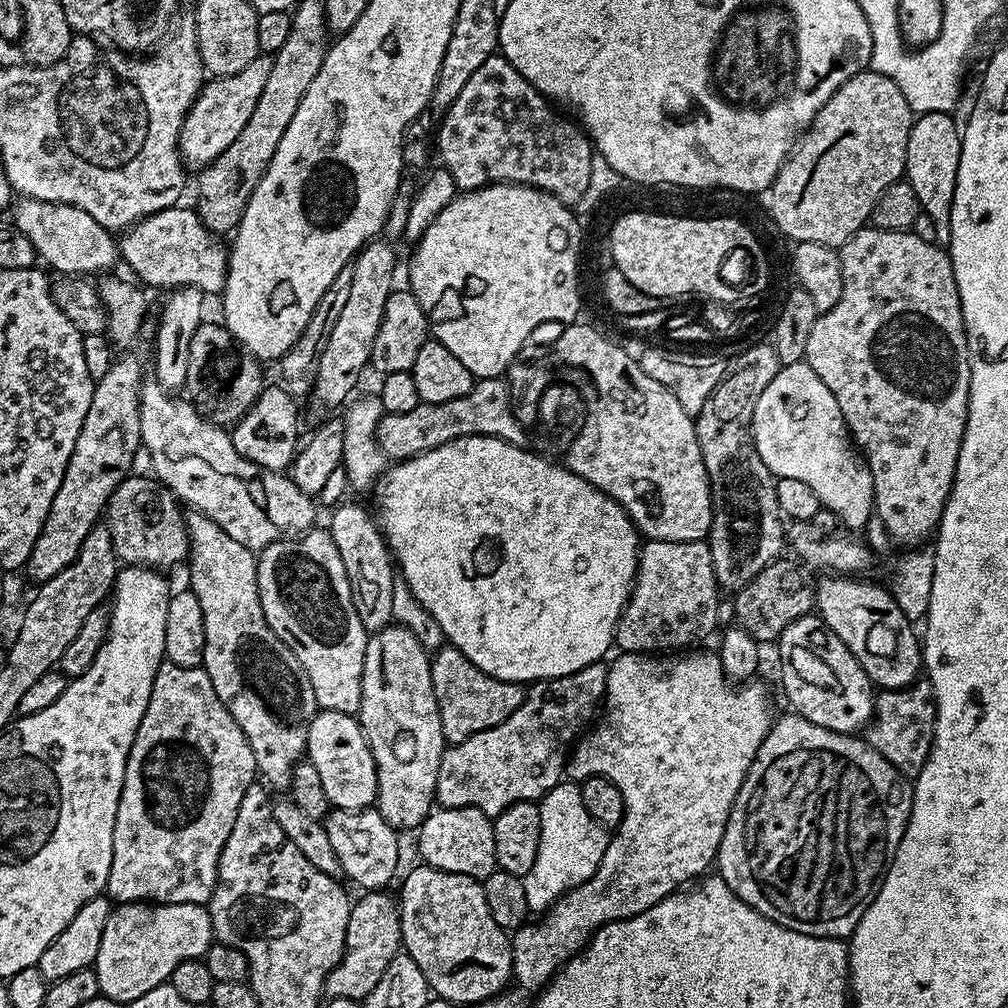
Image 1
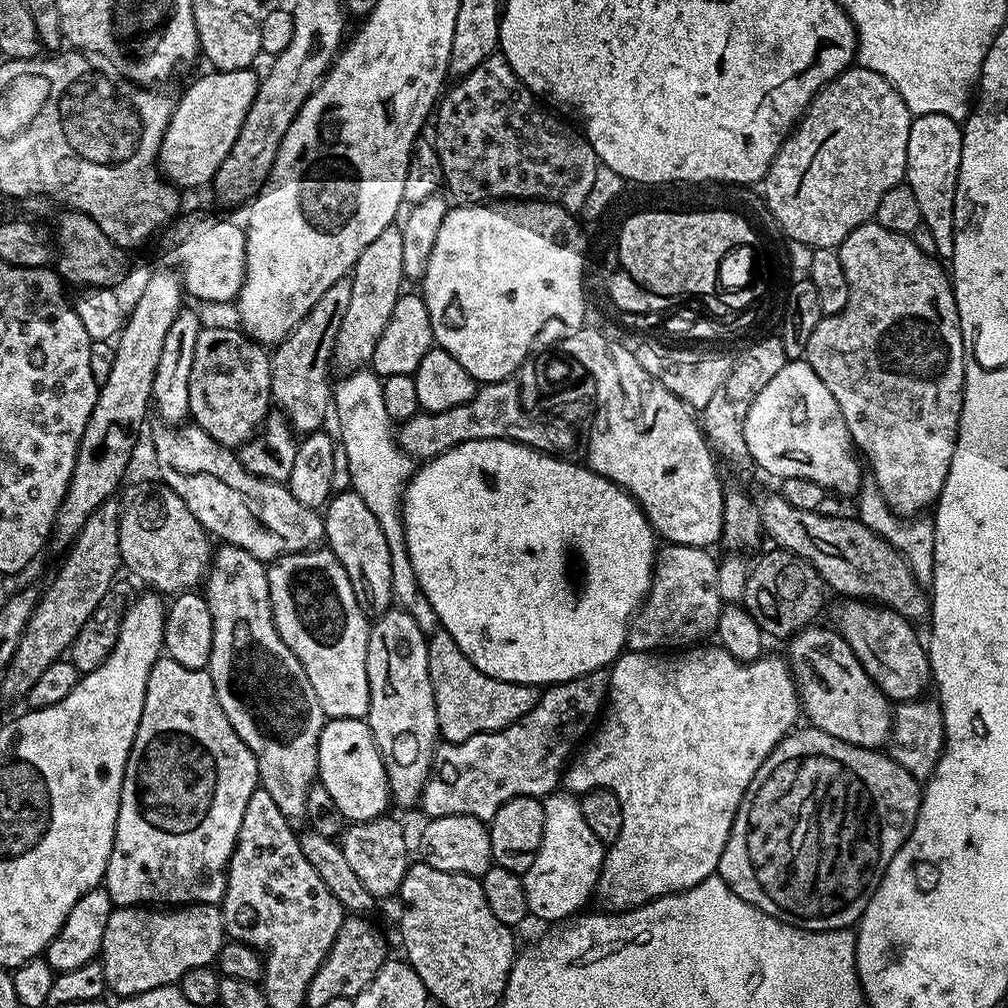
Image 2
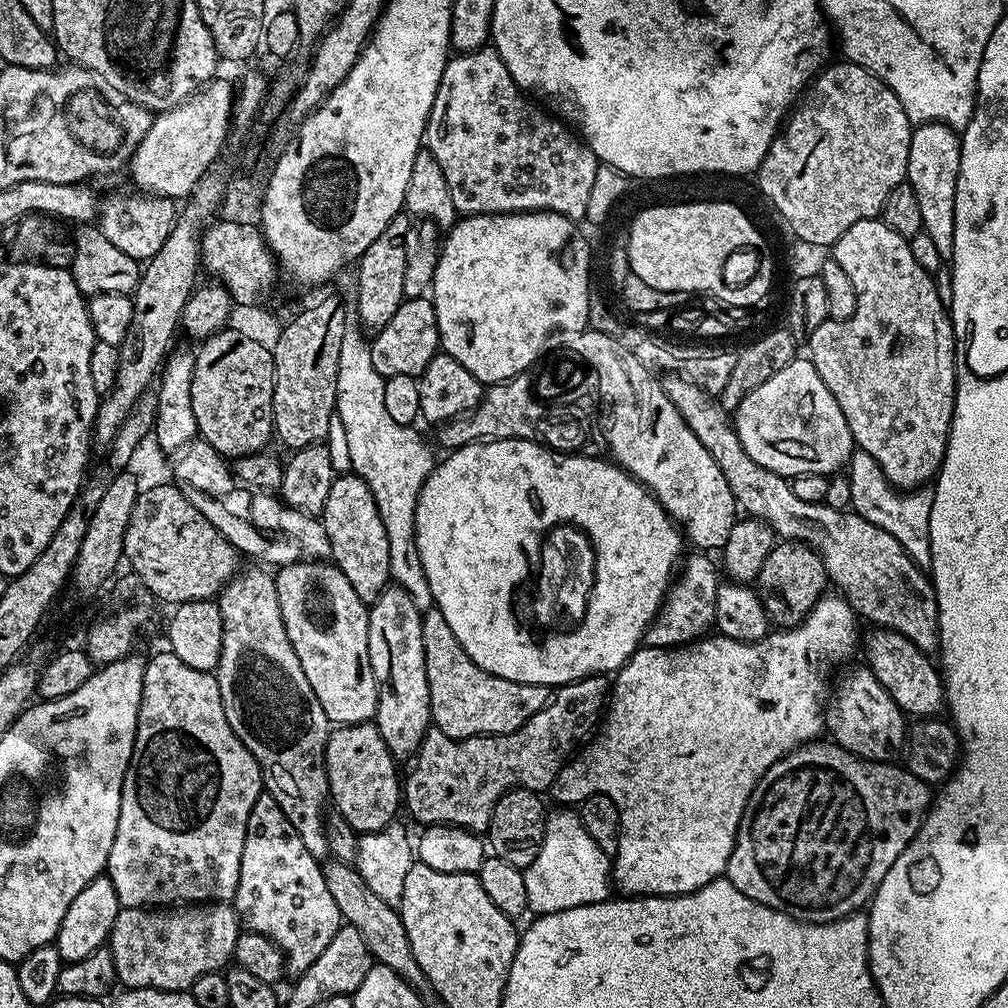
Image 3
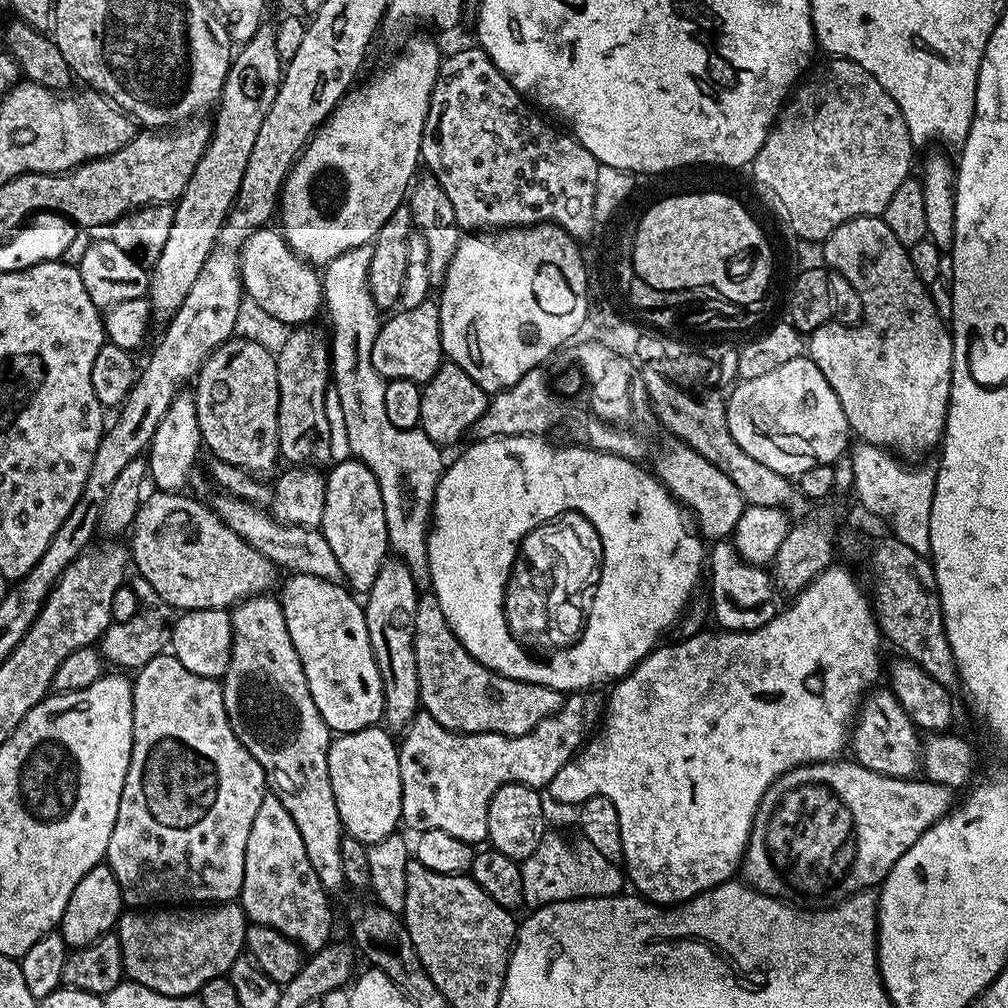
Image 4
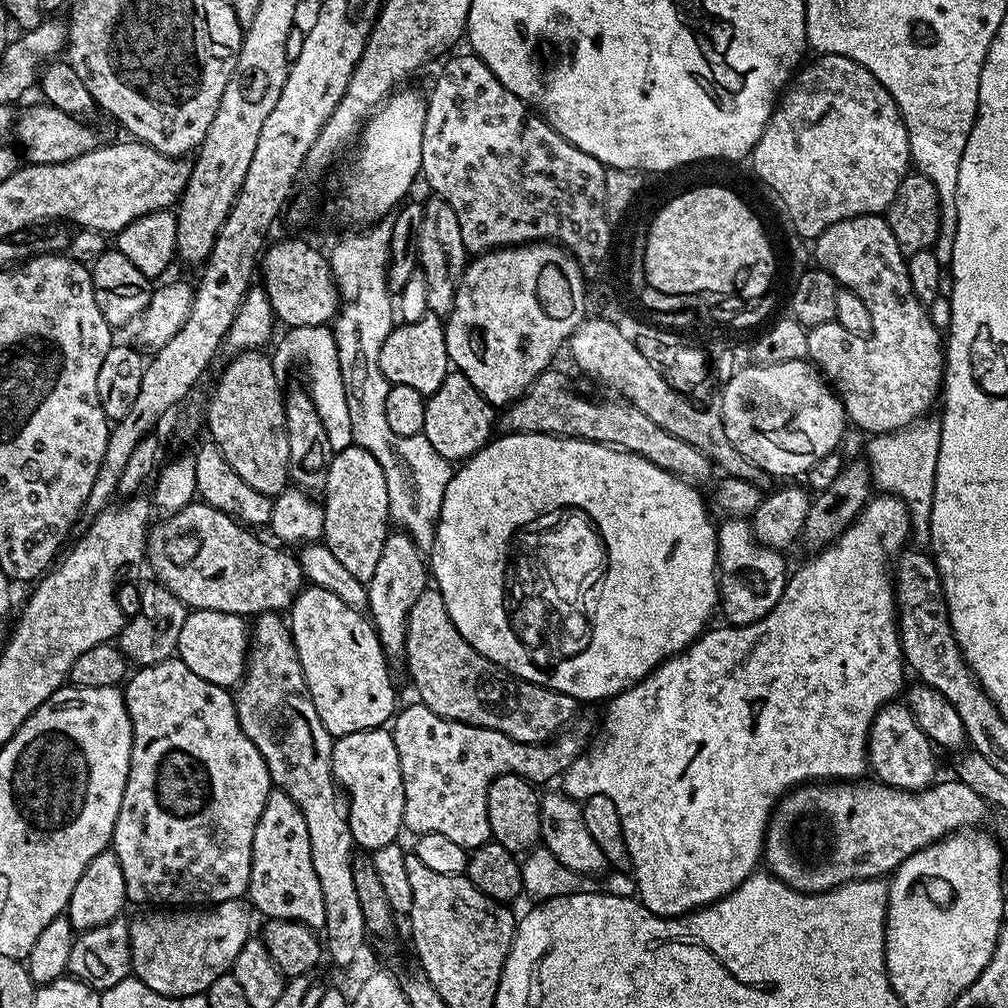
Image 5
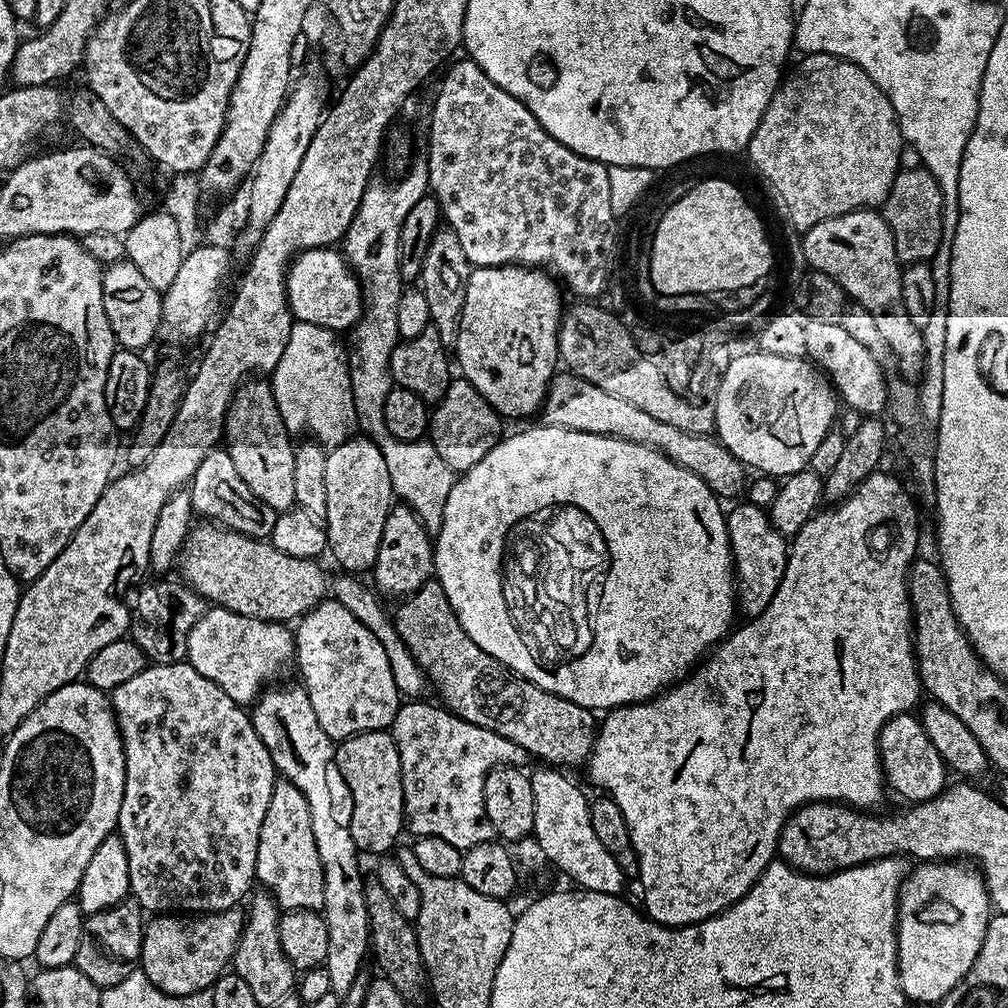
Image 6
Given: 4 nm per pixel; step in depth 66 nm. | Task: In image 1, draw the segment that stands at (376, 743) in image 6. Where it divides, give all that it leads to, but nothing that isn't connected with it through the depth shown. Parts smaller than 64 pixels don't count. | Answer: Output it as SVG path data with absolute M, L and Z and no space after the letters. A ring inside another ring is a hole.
M329 708L317 711L316 717L310 722L308 731L308 747L306 759L312 763L314 770L322 778L322 787L326 790L326 798L333 809L341 808L347 812L363 812L376 803L378 790L378 774L374 766L374 754L366 742L364 732L360 729L359 719L353 714L342 714Z

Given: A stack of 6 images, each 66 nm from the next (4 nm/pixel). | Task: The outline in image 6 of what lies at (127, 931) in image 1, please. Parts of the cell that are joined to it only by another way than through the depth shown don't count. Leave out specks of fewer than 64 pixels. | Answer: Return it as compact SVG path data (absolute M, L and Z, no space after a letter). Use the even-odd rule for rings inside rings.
M239 907L228 908L225 912L153 915L144 925L139 971L144 972L158 990L171 996L189 996L211 989L212 983L224 975L232 963L232 955L240 941L245 919L245 913Z

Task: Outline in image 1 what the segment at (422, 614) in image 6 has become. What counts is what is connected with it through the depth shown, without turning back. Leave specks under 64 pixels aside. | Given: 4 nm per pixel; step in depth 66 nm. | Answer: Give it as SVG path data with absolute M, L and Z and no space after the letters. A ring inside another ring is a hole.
M445 646L439 648L431 657L432 685L434 698L438 702L438 714L442 718L442 734L449 745L466 742L482 730L506 722L518 706L522 706L526 691L523 683L514 680L499 680L474 666L466 654L456 648Z

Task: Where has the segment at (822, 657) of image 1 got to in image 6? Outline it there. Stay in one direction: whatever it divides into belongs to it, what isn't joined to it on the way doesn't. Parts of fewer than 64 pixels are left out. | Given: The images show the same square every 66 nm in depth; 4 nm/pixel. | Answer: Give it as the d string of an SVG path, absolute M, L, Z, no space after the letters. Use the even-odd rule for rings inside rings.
M901 714L890 718L886 726L880 731L880 765L884 768L884 779L887 787L892 788L912 804L921 804L934 798L939 792L944 791L949 783L950 769L944 763L942 754L934 750L934 742L920 725L919 719L912 714Z

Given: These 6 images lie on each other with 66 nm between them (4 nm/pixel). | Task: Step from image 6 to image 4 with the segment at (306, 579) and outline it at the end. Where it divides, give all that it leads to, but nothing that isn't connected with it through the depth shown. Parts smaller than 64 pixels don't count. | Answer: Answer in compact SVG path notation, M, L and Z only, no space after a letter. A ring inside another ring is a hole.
M159 490L153 491L151 494L143 497L138 514L134 518L130 529L130 537L132 536L132 544L130 543L130 560L136 564L136 572L142 578L146 578L146 582L150 582L150 586L154 586L154 590L160 599L166 601L170 607L177 610L206 610L207 608L223 608L231 609L233 606L240 603L241 600L249 600L251 596L268 594L273 591L272 587L276 584L276 572L278 573L277 565L272 563L270 558L266 558L266 554L262 554L258 550L254 550L254 546L250 546L250 542L246 542L238 534L234 534L234 530L230 530L230 526L224 524L224 520L211 507L208 508L204 504L199 504L196 500L191 500L190 497L184 496L180 492L162 492Z

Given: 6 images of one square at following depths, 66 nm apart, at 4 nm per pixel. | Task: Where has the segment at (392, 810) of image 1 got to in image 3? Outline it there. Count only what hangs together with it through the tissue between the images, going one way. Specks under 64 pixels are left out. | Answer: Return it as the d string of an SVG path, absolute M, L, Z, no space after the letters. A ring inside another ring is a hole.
M389 586L368 608L368 653L378 686L375 726L393 757L415 757L429 730L432 711L422 650L422 613L406 590Z

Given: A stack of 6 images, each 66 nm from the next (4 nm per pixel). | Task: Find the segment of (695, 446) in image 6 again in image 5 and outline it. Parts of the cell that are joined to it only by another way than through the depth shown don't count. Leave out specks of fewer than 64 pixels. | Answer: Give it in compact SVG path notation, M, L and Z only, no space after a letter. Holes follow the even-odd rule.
M549 366L517 400L503 409L498 424L505 433L547 432L549 436L574 436L578 440L611 444L613 448L633 452L662 466L662 470L673 472L693 486L701 486L711 478L714 473L712 461L690 446L690 442L674 438L674 434L662 430L662 426L646 418L646 414L632 404L616 400L592 401L590 397L576 392L566 373L559 372L556 366Z

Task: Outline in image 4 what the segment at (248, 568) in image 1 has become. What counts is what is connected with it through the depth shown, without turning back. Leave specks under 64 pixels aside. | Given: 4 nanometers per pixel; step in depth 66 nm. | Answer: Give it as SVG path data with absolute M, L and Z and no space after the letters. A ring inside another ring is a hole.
M272 594L251 596L249 600L241 600L235 605L230 615L232 653L230 666L222 678L230 726L234 734L238 734L242 746L246 746L246 750L250 750L252 757L262 766L271 795L276 796L278 802L286 806L290 818L294 818L294 826L298 826L298 834L302 834L302 843L306 845L306 858L310 858L310 866L314 866L318 882L322 882L325 892L335 894L339 888L345 887L342 874L342 838L346 833L340 821L338 806L334 802L334 790L330 786L330 729L326 726L322 714L318 714L314 698L310 698L310 686L306 682L302 662L294 650L294 642L290 642L290 630L286 630L286 618L279 599Z

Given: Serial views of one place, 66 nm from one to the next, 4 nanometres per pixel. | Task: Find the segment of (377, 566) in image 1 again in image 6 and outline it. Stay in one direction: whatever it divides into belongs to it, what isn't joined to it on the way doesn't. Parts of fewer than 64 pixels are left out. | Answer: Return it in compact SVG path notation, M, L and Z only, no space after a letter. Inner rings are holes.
M349 438L331 449L325 458L326 520L324 531L328 534L327 551L341 564L348 574L361 574L375 569L378 558L378 542L382 542L382 530L386 526L388 512L394 507L394 493L390 482L390 470L386 470L386 458L373 440Z

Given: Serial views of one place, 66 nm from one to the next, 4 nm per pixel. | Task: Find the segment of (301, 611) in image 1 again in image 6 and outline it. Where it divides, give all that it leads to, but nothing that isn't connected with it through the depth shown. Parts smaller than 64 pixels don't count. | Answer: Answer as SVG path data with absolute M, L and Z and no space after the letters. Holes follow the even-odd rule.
M325 598L316 607L301 616L294 628L294 664L300 667L302 687L308 692L314 715L333 742L349 740L360 732L379 732L387 729L396 716L402 697L394 686L394 674L390 674L390 662L382 642L346 610L335 598Z

